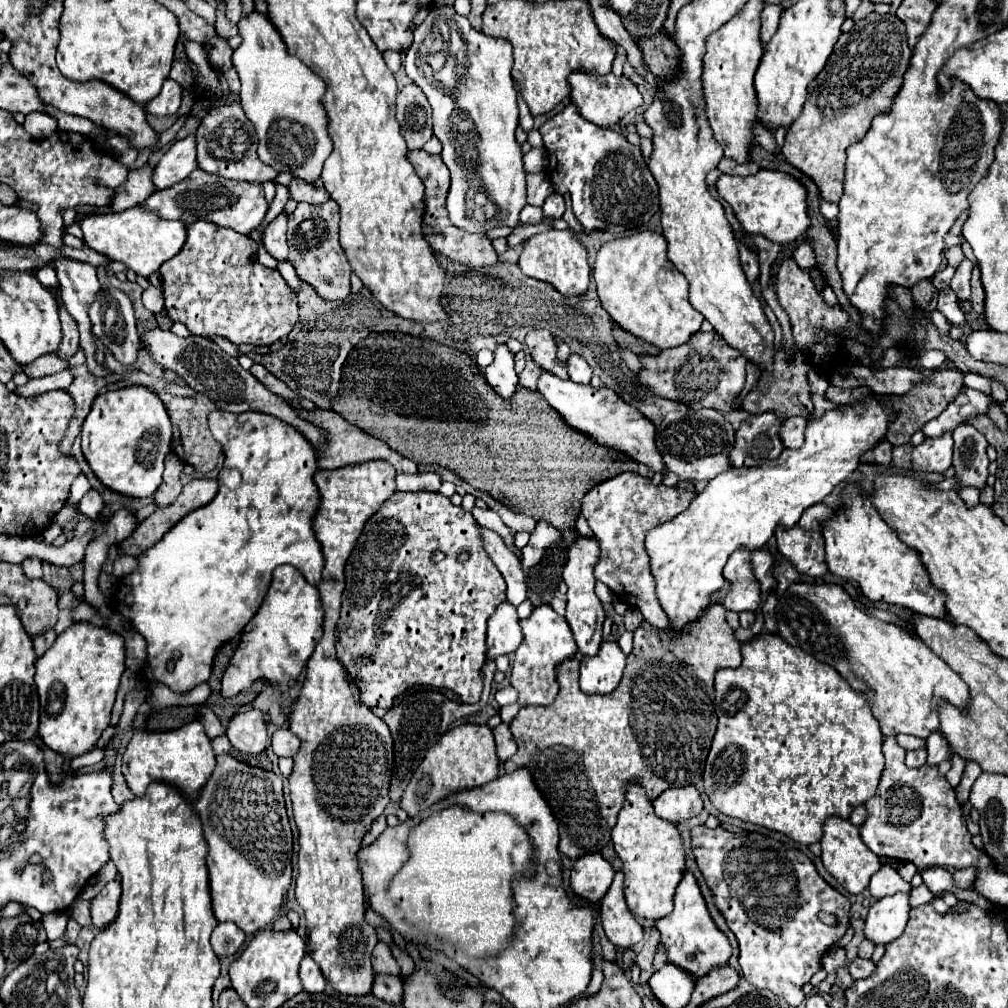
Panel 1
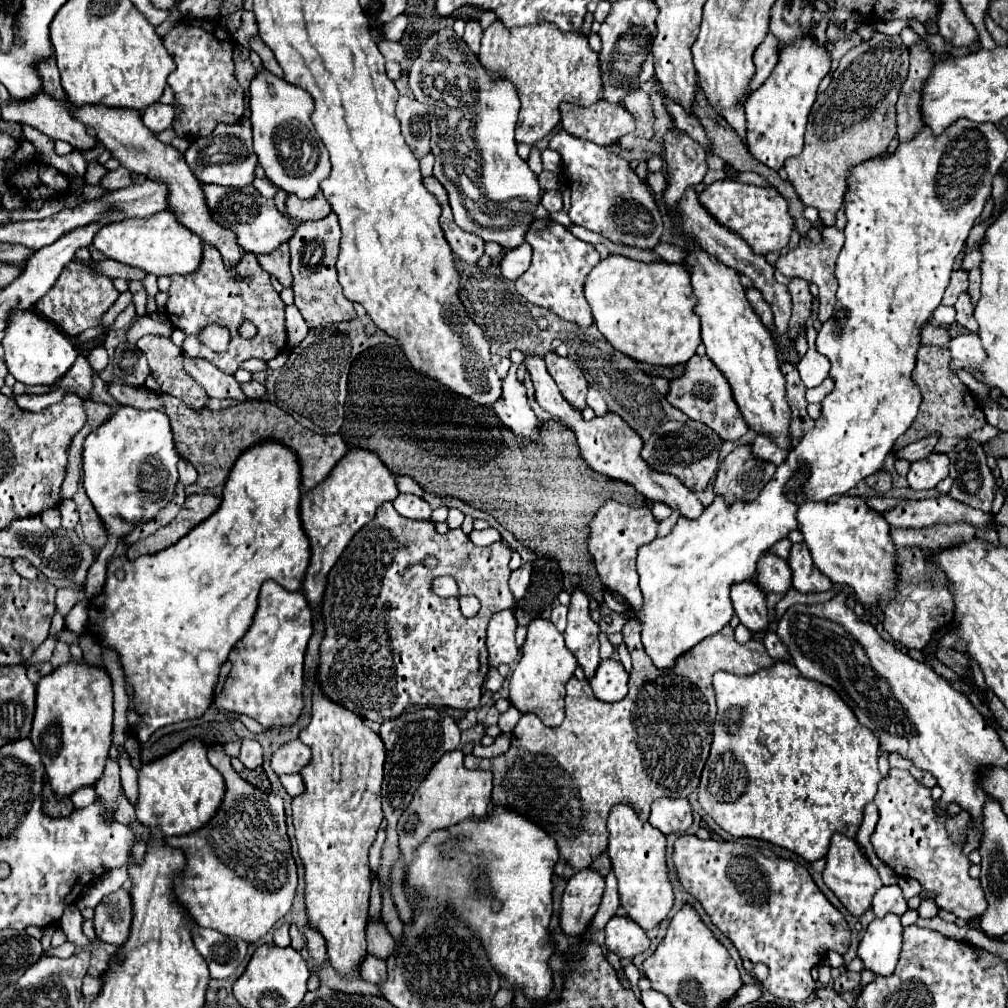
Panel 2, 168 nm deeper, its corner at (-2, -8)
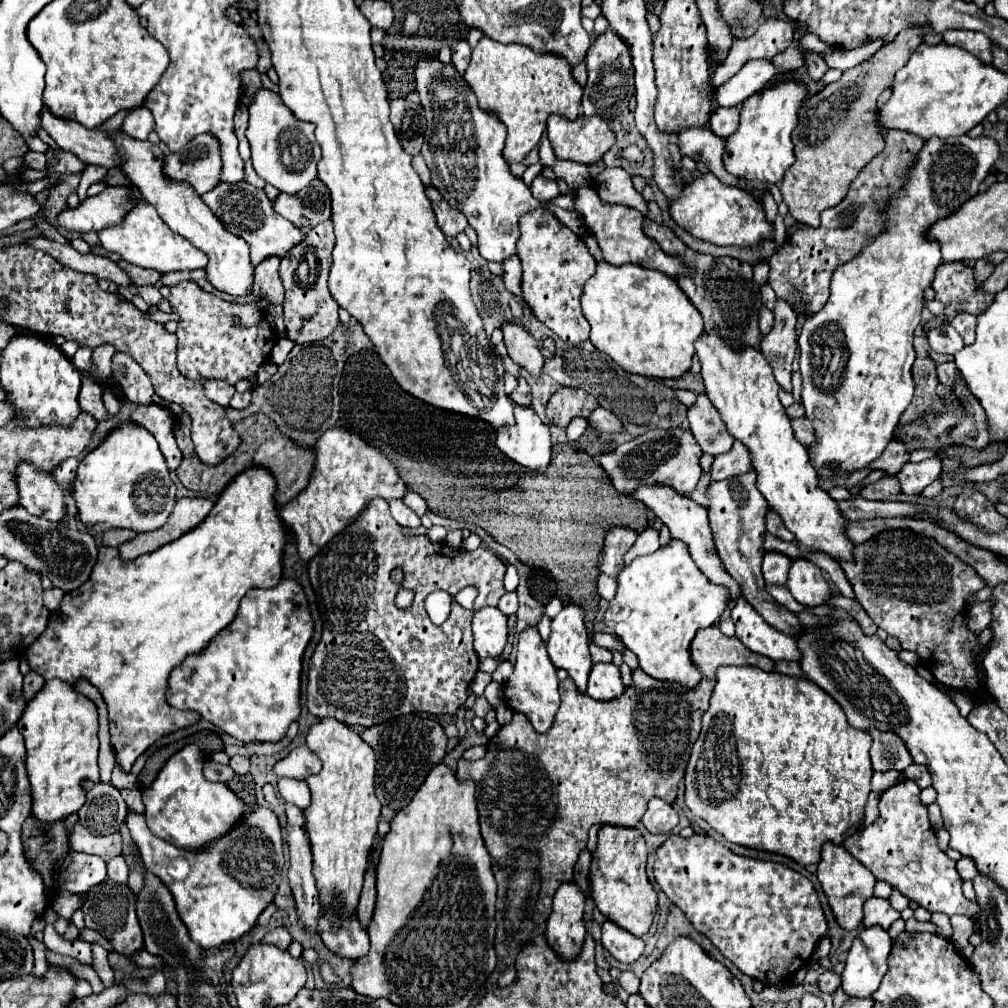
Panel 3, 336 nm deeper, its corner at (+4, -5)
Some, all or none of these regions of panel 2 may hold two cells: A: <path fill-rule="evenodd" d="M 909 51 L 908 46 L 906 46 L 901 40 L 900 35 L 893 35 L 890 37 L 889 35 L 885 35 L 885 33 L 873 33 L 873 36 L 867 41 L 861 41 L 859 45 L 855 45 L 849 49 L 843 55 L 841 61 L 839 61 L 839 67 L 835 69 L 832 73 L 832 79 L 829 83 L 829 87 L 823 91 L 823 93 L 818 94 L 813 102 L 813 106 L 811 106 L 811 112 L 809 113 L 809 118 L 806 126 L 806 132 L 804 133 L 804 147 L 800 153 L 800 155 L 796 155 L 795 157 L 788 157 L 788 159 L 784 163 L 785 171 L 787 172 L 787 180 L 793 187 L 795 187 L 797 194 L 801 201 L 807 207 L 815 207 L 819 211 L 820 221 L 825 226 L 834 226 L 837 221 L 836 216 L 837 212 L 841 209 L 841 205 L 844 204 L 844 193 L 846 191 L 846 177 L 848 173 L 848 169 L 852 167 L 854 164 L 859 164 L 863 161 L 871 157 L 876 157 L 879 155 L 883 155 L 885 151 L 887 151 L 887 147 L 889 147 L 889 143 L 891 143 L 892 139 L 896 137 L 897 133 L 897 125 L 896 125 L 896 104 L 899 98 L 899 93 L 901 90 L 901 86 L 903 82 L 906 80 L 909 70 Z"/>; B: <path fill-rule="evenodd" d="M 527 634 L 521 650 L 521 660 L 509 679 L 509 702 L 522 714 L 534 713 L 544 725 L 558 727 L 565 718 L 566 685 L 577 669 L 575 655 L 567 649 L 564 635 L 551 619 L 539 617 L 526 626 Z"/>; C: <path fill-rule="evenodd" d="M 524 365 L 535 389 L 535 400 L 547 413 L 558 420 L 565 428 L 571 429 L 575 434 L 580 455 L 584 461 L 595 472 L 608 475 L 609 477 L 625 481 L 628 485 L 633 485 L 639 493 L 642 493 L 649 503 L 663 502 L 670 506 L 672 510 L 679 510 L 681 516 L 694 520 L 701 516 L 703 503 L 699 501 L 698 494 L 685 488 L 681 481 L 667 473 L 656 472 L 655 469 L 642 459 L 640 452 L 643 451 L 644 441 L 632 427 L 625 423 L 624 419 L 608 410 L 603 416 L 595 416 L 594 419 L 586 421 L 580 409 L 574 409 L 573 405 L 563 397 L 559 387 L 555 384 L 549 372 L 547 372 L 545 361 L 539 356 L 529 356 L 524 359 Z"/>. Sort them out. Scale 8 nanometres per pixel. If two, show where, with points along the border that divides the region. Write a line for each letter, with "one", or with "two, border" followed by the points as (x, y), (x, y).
A: one
B: one
C: one

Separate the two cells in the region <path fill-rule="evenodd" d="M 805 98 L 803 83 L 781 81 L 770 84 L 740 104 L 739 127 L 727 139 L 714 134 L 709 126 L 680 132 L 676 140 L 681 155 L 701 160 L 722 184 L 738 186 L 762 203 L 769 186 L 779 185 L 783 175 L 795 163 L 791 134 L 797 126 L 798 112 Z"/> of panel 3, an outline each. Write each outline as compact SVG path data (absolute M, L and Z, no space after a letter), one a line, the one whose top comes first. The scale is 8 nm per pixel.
M781 81L768 85L740 104L739 127L725 139L722 160L725 170L739 179L738 188L752 194L759 203L769 192L769 186L779 185L783 175L795 163L791 134L797 126L798 112L805 98L803 83Z
M708 127L690 128L676 136L681 155L701 160L709 172L728 186L738 186L739 179L725 170L722 157L725 151L725 139L714 134Z

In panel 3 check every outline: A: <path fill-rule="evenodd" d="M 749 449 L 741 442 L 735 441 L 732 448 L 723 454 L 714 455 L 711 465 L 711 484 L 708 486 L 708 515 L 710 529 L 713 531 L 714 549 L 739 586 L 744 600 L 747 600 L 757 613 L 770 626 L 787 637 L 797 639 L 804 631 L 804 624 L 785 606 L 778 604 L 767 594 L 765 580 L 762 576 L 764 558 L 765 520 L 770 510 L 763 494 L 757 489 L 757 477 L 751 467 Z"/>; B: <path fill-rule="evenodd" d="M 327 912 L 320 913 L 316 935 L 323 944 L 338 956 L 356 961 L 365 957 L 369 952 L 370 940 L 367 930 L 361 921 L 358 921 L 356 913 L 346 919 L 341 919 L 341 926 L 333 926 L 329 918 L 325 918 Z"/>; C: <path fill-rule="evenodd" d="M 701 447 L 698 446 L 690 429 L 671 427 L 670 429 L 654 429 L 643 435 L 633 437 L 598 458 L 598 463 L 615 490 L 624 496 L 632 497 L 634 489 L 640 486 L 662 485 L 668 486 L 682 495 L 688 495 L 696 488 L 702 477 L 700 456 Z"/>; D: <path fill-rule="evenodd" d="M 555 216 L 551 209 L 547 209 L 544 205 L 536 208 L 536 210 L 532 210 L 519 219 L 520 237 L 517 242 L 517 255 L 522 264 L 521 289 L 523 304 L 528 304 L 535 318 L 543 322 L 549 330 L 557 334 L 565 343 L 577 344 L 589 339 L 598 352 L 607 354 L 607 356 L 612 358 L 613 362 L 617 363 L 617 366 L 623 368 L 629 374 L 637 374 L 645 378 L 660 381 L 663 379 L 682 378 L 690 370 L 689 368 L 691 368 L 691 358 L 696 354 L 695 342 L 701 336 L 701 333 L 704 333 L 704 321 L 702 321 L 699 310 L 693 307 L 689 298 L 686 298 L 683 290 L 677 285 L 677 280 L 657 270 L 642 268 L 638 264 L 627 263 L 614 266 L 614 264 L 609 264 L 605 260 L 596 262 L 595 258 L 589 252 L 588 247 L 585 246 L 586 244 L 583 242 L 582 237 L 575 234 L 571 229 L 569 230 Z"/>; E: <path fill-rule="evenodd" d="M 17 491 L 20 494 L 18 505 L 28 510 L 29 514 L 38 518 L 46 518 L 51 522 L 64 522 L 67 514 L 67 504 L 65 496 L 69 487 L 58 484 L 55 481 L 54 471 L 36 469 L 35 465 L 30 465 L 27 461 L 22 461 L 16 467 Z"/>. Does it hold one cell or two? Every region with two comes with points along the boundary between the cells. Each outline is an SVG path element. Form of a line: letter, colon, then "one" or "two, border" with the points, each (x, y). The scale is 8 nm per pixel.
A: two, border (752, 469), (732, 477), (713, 481)
B: one
C: one
D: two, border (596, 262), (595, 273), (584, 284), (579, 298), (580, 310), (589, 325), (588, 338)
E: one

